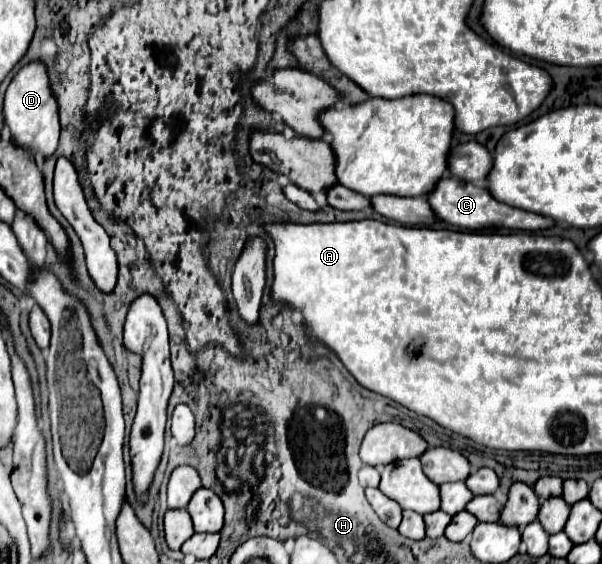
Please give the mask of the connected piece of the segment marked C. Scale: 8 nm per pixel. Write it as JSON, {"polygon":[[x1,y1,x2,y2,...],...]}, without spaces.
{"polygon":[[446,176,438,182,436,190,428,194,428,202,436,216,440,216,444,222,466,228,466,230,486,230,486,228,508,228,508,230,548,230,554,228,556,222,544,216,538,216,534,212,522,212,520,208,510,208,508,204,498,204,494,196,486,192,486,186,462,182,458,178]]}

